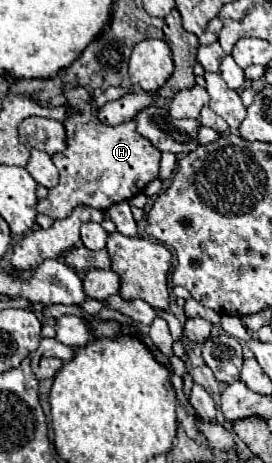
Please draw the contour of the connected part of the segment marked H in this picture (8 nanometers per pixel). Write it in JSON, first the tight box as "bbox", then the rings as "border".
{"bbox":[36,88,160,218],"border":[[[74,88],[64,92],[70,118],[64,122],[68,132],[68,146],[64,152],[54,154],[52,162],[60,172],[60,184],[54,186],[46,200],[40,200],[36,210],[50,218],[66,218],[80,204],[106,210],[112,204],[130,200],[140,194],[150,180],[158,176],[160,152],[136,132],[136,124],[122,122],[118,126],[106,126],[94,116],[90,94],[86,88]]]}

